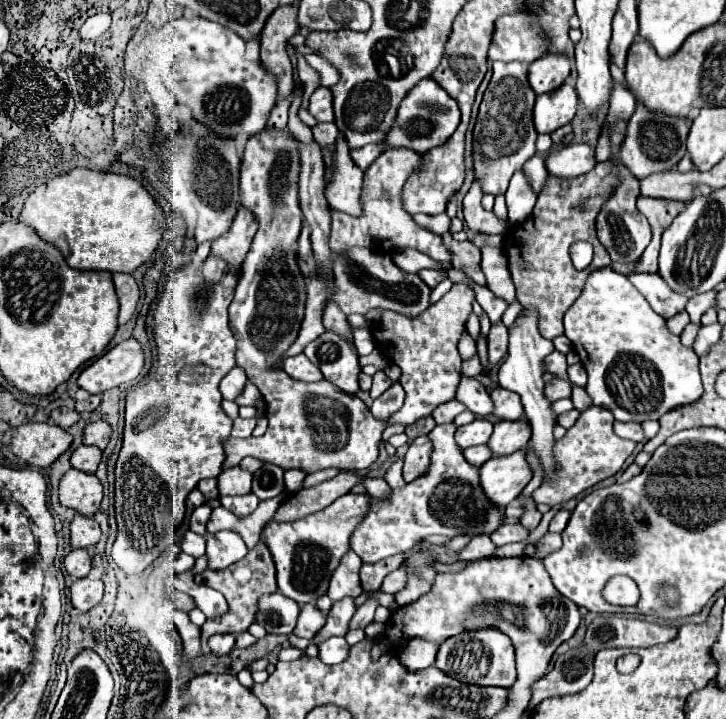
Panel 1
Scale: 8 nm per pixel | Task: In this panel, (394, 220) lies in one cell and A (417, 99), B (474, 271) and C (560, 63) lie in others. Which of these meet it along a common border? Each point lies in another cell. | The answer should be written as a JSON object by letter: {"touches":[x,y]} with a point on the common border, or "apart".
{"A":{"touches":[407,147]},"B":{"touches":[448,248]},"C":"apart"}

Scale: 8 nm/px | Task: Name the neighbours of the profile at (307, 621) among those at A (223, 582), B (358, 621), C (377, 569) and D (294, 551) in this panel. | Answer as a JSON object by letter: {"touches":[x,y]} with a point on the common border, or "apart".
{"A":"apart","B":"apart","C":"apart","D":{"touches":[307,604]}}

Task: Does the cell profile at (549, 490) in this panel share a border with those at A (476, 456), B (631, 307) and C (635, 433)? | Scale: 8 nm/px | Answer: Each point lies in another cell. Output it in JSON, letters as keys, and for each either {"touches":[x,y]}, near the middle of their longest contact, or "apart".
{"A":"apart","B":{"touches":[606,408]},"C":{"touches":[621,436]}}

